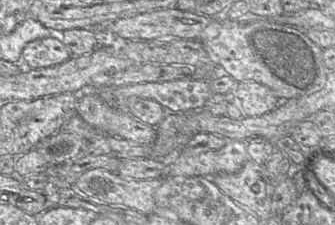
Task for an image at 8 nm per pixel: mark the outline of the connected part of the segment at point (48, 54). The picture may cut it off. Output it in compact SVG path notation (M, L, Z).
M57 38L36 39L26 44L21 57L31 69L61 64L72 57L70 49Z

